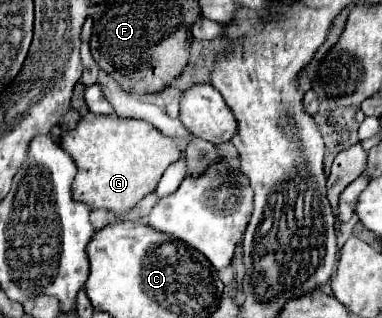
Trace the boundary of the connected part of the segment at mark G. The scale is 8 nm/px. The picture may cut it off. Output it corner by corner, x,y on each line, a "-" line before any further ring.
92,113
84,115
74,131
62,135
62,149
74,159
78,167
78,175
72,185
74,201
82,201
90,209
106,209
114,215
126,215
128,211
132,211
142,197
146,197
156,189
166,167
170,167
182,157
176,139
160,133
146,121
124,121
118,119
116,115
92,115

